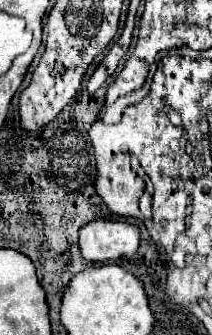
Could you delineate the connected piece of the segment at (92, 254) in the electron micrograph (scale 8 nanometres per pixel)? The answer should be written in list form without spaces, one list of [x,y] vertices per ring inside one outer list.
[[[117,220],[89,222],[79,228],[79,248],[83,258],[93,262],[129,258],[139,248],[139,228]]]

